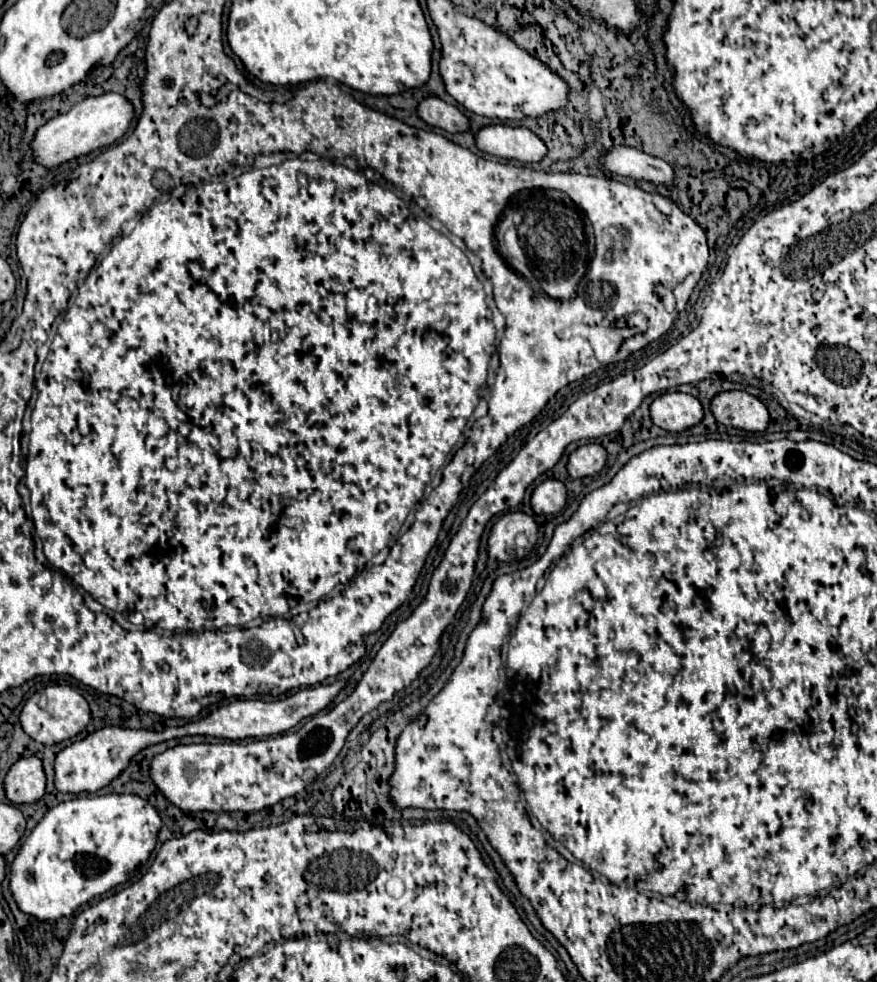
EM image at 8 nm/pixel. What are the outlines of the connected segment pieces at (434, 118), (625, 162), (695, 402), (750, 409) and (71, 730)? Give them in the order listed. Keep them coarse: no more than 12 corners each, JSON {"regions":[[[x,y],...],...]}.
{"regions":[[[437,97],[423,99],[417,113],[449,133],[465,133],[469,119]],[[633,147],[601,161],[611,173],[675,185],[669,163]],[[687,393],[651,403],[657,427],[681,433],[701,423],[703,407]],[[745,391],[719,393],[711,411],[719,423],[765,431],[767,407]],[[69,685],[49,687],[47,711],[33,695],[21,727],[43,745],[79,735],[87,701]]]}

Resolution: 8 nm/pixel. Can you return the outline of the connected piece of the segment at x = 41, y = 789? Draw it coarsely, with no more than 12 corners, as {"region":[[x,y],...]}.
{"region":[[19,759],[5,777],[15,805],[45,795],[43,763]]}

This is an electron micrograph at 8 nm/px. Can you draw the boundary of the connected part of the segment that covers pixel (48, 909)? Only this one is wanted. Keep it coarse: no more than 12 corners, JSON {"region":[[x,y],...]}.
{"region":[[139,795],[63,801],[23,841],[11,893],[41,921],[125,883],[157,845]]}

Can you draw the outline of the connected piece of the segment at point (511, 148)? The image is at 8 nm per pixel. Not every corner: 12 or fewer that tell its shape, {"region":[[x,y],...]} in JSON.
{"region":[[489,125],[477,147],[499,159],[537,163],[545,143],[527,127]]}

